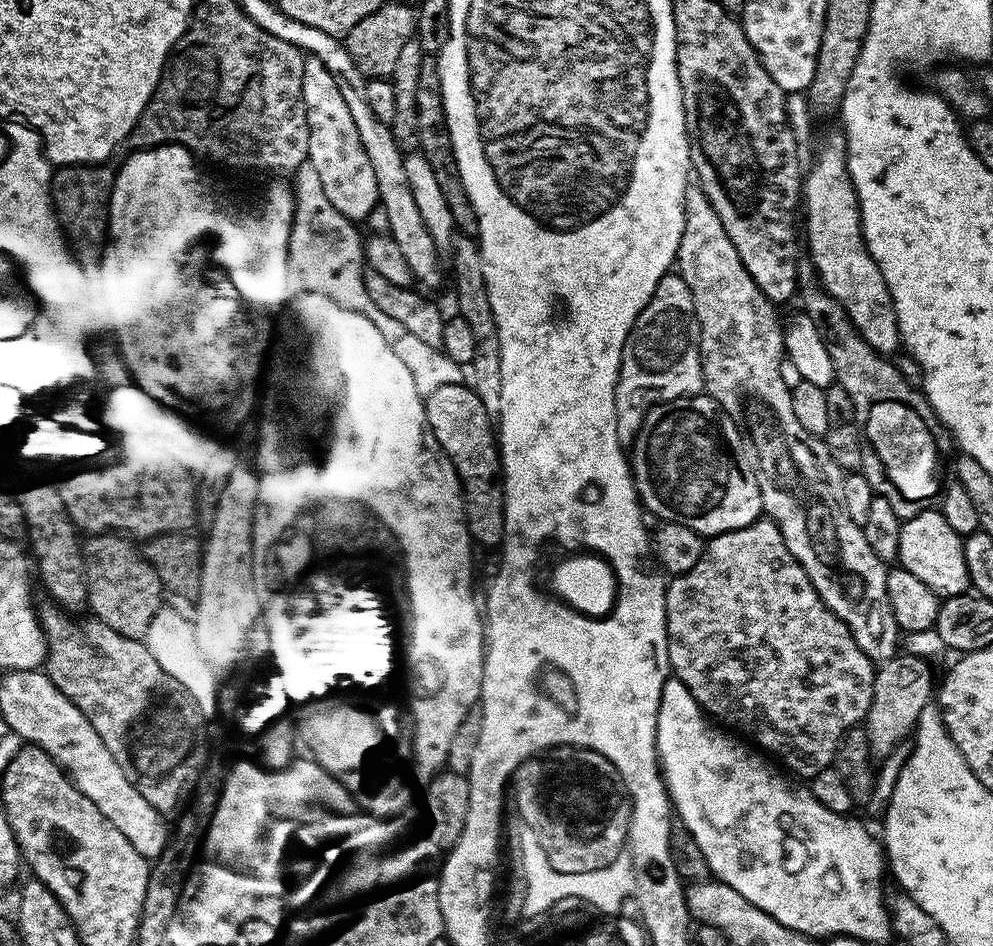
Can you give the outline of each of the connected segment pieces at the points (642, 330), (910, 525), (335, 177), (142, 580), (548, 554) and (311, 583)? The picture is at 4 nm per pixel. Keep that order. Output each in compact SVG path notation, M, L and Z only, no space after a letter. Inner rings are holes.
M669 274L658 282L650 302L638 314L624 343L620 373L614 394L616 425L621 445L630 446L640 433L646 415L656 404L704 392L700 361L700 327L690 286L679 274Z
M929 510L914 514L914 518L903 521L898 538L899 567L910 570L914 578L926 582L937 596L962 596L969 591L968 571L964 557L964 542L961 536L950 527L950 522L939 510Z
M308 56L303 66L303 102L307 107L307 126L310 130L310 142L308 143L308 162L314 166L321 177L323 190L326 196L333 202L334 208L353 222L361 222L379 203L377 192L377 179L374 178L374 170L362 147L358 130L354 127L354 118L346 105L338 84L333 75L326 70L326 66L320 59Z
M92 534L83 541L82 555L84 558L84 578L88 582L87 607L92 608L91 615L101 620L110 630L126 638L144 640L150 630L150 622L154 614L158 614L162 607L160 592L162 585L158 574L145 562L139 551L132 549L133 541L120 534Z
M540 536L536 556L532 556L532 588L536 588L536 596L552 600L552 604L580 606L598 620L604 612L610 612L610 606L616 606L620 582L624 582L620 580L620 568L604 548L586 538L560 540L560 536Z
M302 292L302 293L299 293L299 295L297 295L297 296L296 296L296 297L295 297L295 300L296 300L296 313L294 313L294 314L293 314L293 316L292 316L292 325L290 325L290 326L289 326L289 328L288 328L288 332L289 332L289 336L288 336L288 345L286 345L286 346L285 346L285 348L284 348L284 353L282 353L282 354L281 354L281 356L280 356L280 357L278 357L278 358L277 358L277 360L276 360L276 369L274 369L274 370L273 370L273 372L272 372L272 389L270 389L270 390L269 390L269 392L268 392L268 401L266 401L266 402L265 402L265 404L264 404L264 421L262 421L262 422L261 422L261 424L260 424L260 445L258 445L258 446L257 446L257 448L256 448L256 464L255 464L255 463L254 463L254 468L255 468L255 471L256 471L256 472L257 472L257 473L258 473L258 475L259 475L259 477L260 477L260 481L259 481L259 482L258 482L258 502L257 502L257 503L256 503L256 513L255 513L255 514L254 514L254 522L253 522L253 523L252 523L252 573L253 573L253 574L254 574L254 578L255 578L255 579L256 579L256 589L257 589L257 590L258 590L258 598L259 598L259 599L260 599L260 609L262 609L262 611L263 611L263 612L264 612L264 624L265 624L265 626L267 626L267 627L268 627L268 637L269 637L269 638L270 638L270 660L273 660L273 662L274 662L274 663L276 663L276 668L274 668L274 672L275 672L275 675L278 675L278 676L280 676L280 677L281 677L281 678L282 678L282 686L286 686L286 698L287 698L287 699L288 699L288 702L289 702L289 705L291 705L291 707L292 707L292 708L293 708L293 709L296 709L296 708L300 708L300 732L299 732L299 728L298 728L298 736L299 736L299 739L300 739L300 736L301 736L301 738L302 738L302 739L304 739L304 744L305 744L305 746L306 746L306 747L308 747L308 752L307 752L307 755L308 755L308 756L309 756L309 757L311 757L311 759L313 759L313 760L315 760L315 761L316 761L316 763L317 763L317 764L321 764L321 766L322 766L322 767L324 767L324 768L325 768L325 769L326 769L326 770L327 770L327 772L329 772L329 774L330 774L330 775L332 775L332 776L333 776L333 777L334 777L334 779L336 779L336 780L337 780L337 782L339 782L339 783L340 783L340 785L342 785L342 786L343 786L343 787L344 787L344 789L345 789L345 790L346 790L346 791L348 791L348 793L349 793L349 794L351 794L351 795L352 795L352 799L353 799L353 800L355 800L355 801L356 801L356 803L357 803L357 805L359 805L359 807L360 807L360 808L361 808L361 809L363 809L363 811L365 811L365 812L368 812L368 813L370 813L370 815L371 815L371 816L379 816L379 817L381 817L381 818L396 818L396 815L398 815L398 814L399 814L399 812L400 812L400 811L402 811L402 810L403 810L403 808L404 808L404 807L406 807L406 806L407 806L407 804L408 804L408 803L410 803L410 802L411 802L411 800L412 800L412 791L414 791L414 790L415 790L415 788L416 788L416 787L418 787L418 786L419 786L419 784L424 784L424 785L423 785L423 786L428 786L428 785L431 785L431 783L432 783L432 781L433 781L433 780L435 780L435 779L436 779L436 777L437 777L437 775L438 775L438 773L439 773L439 772L440 772L440 771L441 771L441 769L443 769L443 768L444 768L444 767L445 767L445 765L447 765L447 762L448 762L448 751L449 751L449 750L450 750L450 742L451 742L451 741L453 741L453 739L454 739L454 734L455 734L455 733L456 733L456 731L457 731L457 730L458 730L458 726L462 726L462 722L463 722L463 721L464 721L464 719L465 719L465 718L466 718L466 714L467 714L467 713L468 713L468 709L469 709L469 708L475 708L475 707L477 707L477 704L478 704L478 701L479 701L479 699L480 699L480 687L481 687L481 686L482 686L482 678L483 678L483 677L484 677L484 649L485 649L485 647L486 647L486 624L485 624L485 621L484 621L484 620L483 620L483 619L482 619L482 612L481 612L481 609L480 609L480 612L479 612L479 610L478 610L478 609L476 609L476 600L475 600L475 598L474 598L474 597L472 597L472 548L473 548L473 549L474 549L474 544L473 544L473 541L472 541L472 540L471 540L471 539L470 539L470 537L469 537L469 534L468 534L468 526L467 526L467 523L466 523L466 517L465 517L465 515L464 515L464 498L463 498L463 495L462 495L462 489L461 489L461 486L460 486L460 475L458 475L458 474L457 474L457 473L456 473L456 465L455 465L455 464L453 464L453 463L452 463L452 461L451 461L451 460L449 460L449 459L448 459L448 456L447 456L447 454L446 454L446 453L445 453L445 452L444 452L444 451L443 451L443 450L442 450L442 446L441 446L441 445L440 445L440 444L439 444L439 442L438 442L438 441L436 441L436 439L435 439L435 438L434 438L434 434L433 434L433 433L432 433L432 431L431 431L431 430L430 430L430 426L429 426L429 425L428 425L428 419L427 419L427 418L426 418L426 410L425 410L425 409L424 409L424 402L425 402L425 397L423 397L423 396L420 396L420 394L419 394L419 392L418 392L418 390L416 390L416 389L415 389L415 386L414 386L414 381L413 381L413 375L411 375L411 374L410 374L410 371L409 371L409 369L408 369L408 367L406 367L406 365L405 365L405 363L403 363L403 362L402 362L402 361L401 361L401 359L400 359L400 358L398 358L398 354L396 354L396 353L395 353L395 350L394 350L394 348L393 348L393 345L392 345L392 344L391 344L391 343L390 343L390 340L389 340L389 342L388 342L388 340L387 340L387 338L386 338L386 337L384 337L384 332L383 332L383 330L382 330L382 329L380 329L380 328L383 328L383 327L381 327L381 325L380 325L380 324L379 324L379 323L377 323L377 321L374 321L374 320L371 320L371 319L370 319L370 318L366 318L366 314L362 314L362 313L361 313L361 312L359 312L359 311L358 311L358 310L350 310L350 309L349 309L349 308L347 308L347 307L346 307L346 306L344 306L344 305L342 305L342 304L339 304L339 303L338 303L338 302L336 302L336 301L335 301L335 300L334 300L334 298L330 298L330 297L329 297L329 296L327 296L327 295L326 295L326 294L318 294L318 293L317 293L317 292Z

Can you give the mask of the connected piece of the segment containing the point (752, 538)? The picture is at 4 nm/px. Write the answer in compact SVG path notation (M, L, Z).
M761 518L745 528L730 530L711 537L704 545L702 558L694 562L692 569L683 572L680 576L672 576L667 581L664 597L666 598L666 630L668 631L668 666L671 675L684 683L686 690L690 690L690 694L700 703L705 713L717 721L725 720L725 722L720 722L727 725L729 729L737 728L737 730L732 729L737 733L745 732L745 734L740 734L747 737L749 741L757 740L757 742L752 742L759 745L765 753L773 752L785 764L783 767L789 773L797 772L800 776L811 778L822 770L833 767L840 739L851 728L857 727L868 715L874 694L877 665L869 656L862 654L862 650L854 642L848 627L820 600L806 570L797 562L794 554L790 554L776 523L767 518Z

